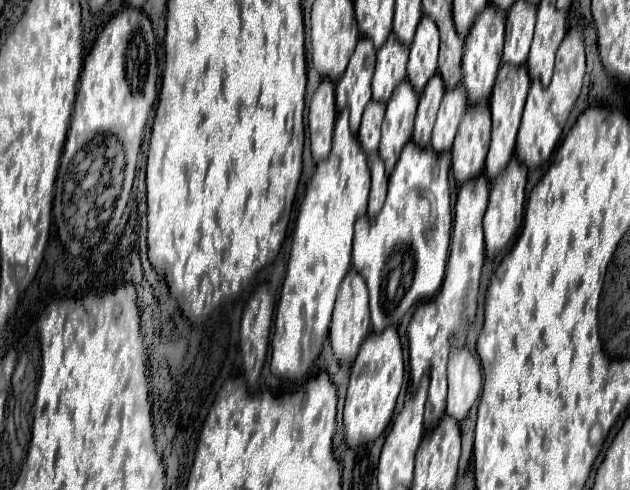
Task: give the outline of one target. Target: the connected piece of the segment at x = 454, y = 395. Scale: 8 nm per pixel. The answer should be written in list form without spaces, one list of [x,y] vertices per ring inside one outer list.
[[[468,346],[450,350],[448,358],[448,398],[446,414],[454,420],[468,416],[472,404],[480,398],[482,374]]]

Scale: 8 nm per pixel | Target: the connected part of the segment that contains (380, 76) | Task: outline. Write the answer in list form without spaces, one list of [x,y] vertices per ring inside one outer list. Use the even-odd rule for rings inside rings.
[[[394,34],[376,52],[376,72],[372,80],[372,100],[388,102],[394,88],[406,78],[408,46],[398,42]]]

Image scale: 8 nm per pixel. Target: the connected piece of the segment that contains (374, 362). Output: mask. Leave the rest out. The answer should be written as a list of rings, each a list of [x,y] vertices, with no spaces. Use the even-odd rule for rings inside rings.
[[[388,326],[382,334],[368,334],[362,342],[360,352],[352,364],[348,396],[344,404],[344,438],[350,448],[356,448],[366,442],[374,442],[388,426],[396,398],[400,394],[404,380],[404,358],[400,336],[394,326]]]

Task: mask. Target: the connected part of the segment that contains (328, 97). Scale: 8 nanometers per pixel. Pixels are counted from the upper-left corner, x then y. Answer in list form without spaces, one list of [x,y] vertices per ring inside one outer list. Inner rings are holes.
[[[324,78],[314,92],[308,108],[308,130],[312,158],[324,160],[330,154],[332,130],[336,120],[336,102],[334,102],[334,82]]]

